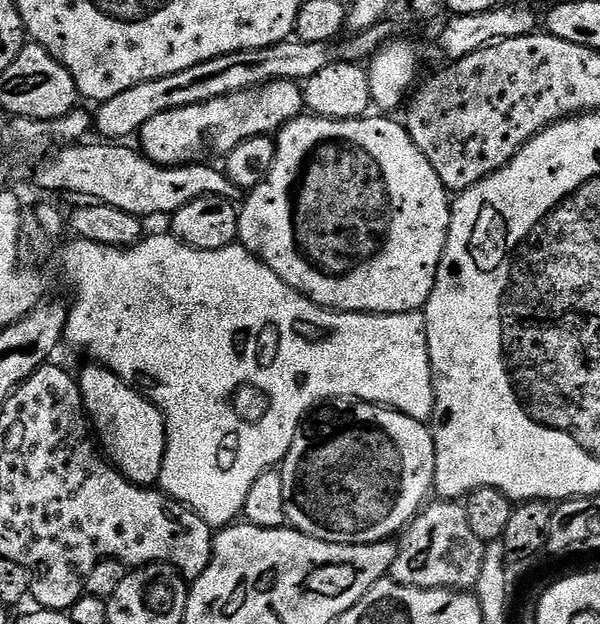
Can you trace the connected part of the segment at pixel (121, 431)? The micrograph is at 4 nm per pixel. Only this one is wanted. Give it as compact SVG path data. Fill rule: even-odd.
M89 363L89 368L84 368L78 372L78 383L84 411L88 413L88 419L92 425L93 433L102 449L103 455L107 457L113 468L118 469L131 484L141 486L159 485L162 466L164 465L164 455L166 454L166 422L164 415L158 410L156 404L148 401L137 388L132 388L118 374L102 364Z

